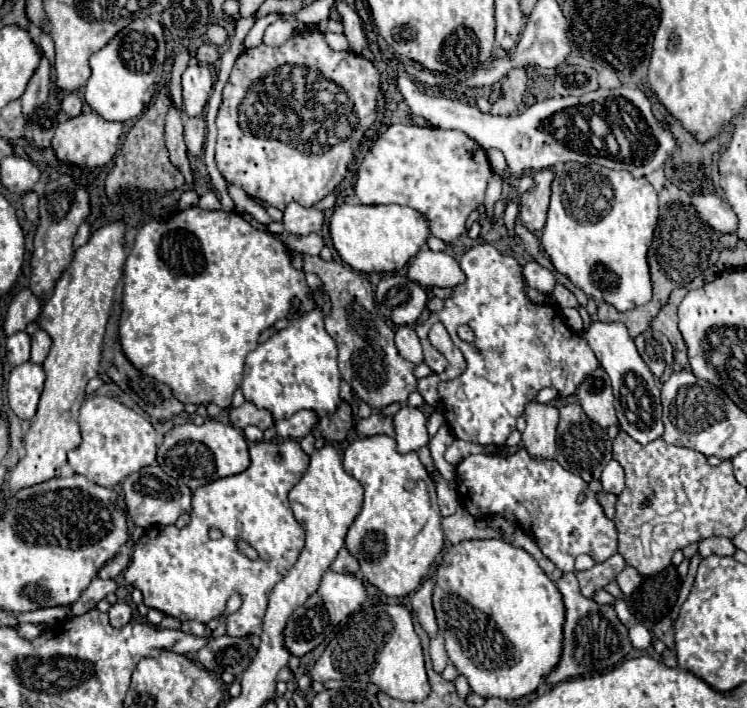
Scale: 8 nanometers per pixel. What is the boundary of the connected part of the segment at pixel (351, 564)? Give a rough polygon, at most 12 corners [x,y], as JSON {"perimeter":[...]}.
{"perimeter":[[343,547],[335,557],[333,571],[359,571],[359,561]]}

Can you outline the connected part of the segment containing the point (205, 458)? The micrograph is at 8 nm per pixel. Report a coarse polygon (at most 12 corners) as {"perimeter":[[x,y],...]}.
{"perimeter":[[173,427],[157,461],[193,491],[251,465],[243,431]]}

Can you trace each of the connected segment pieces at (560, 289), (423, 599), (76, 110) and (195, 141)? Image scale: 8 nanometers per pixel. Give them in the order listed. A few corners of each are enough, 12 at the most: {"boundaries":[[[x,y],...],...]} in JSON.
{"boundaries":[[[555,285],[551,293],[559,309],[579,307],[575,295],[563,285]],[[427,579],[411,597],[419,623],[435,637],[435,579]],[[75,93],[63,99],[61,109],[69,117],[83,111],[83,101]],[[205,119],[185,121],[185,143],[191,155],[203,151]]]}

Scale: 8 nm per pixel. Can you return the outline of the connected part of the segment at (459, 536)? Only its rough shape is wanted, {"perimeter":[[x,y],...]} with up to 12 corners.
{"perimeter":[[463,507],[441,521],[449,543],[497,537]]}

